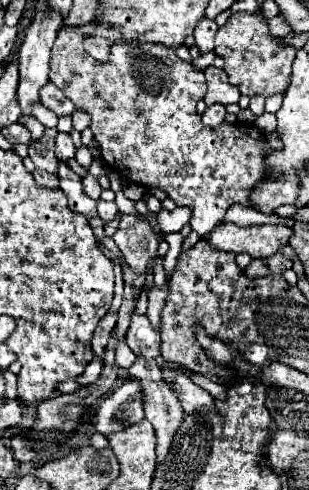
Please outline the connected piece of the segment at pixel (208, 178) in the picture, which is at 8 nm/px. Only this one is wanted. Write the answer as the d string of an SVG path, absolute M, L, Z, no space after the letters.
M90 22L82 28L62 28L58 32L56 44L52 46L52 66L48 76L50 82L54 82L76 104L76 108L92 116L90 130L94 132L94 140L100 142L102 160L112 170L120 170L118 174L122 178L146 188L160 188L176 206L190 208L192 230L202 236L222 222L232 204L252 206L248 194L252 192L252 186L264 178L264 158L266 154L272 154L264 134L254 124L246 122L222 122L220 128L204 126L196 112L198 100L206 94L204 72L194 70L192 64L180 60L176 52L166 46L116 44L108 62L90 58L84 50L84 38L94 28L96 26Z

